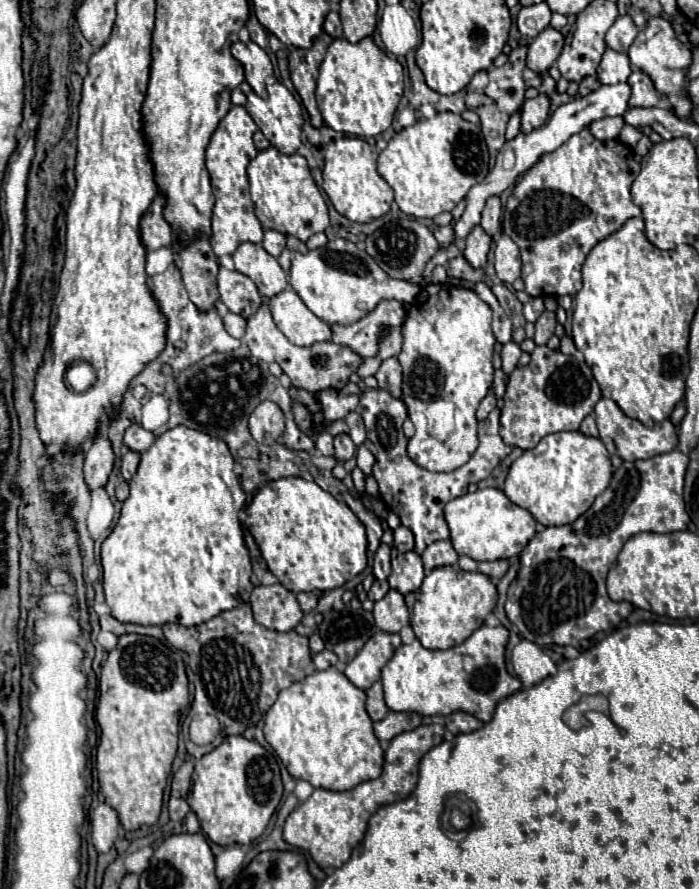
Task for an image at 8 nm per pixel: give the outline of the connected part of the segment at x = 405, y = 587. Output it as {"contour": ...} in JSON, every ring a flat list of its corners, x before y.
{"contour":[[414,551,399,554,391,561,393,574,388,577,390,588,398,590,400,594,416,592,424,580,422,560]]}

